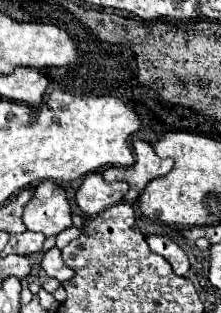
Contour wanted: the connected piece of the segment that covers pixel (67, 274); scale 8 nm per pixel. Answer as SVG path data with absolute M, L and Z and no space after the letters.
M59 248L47 250L45 256L43 256L41 266L43 266L43 270L45 270L51 278L55 278L55 280L59 280L59 282L67 282L67 280L71 280L71 278L75 276L75 270L69 270L69 266L63 262Z

